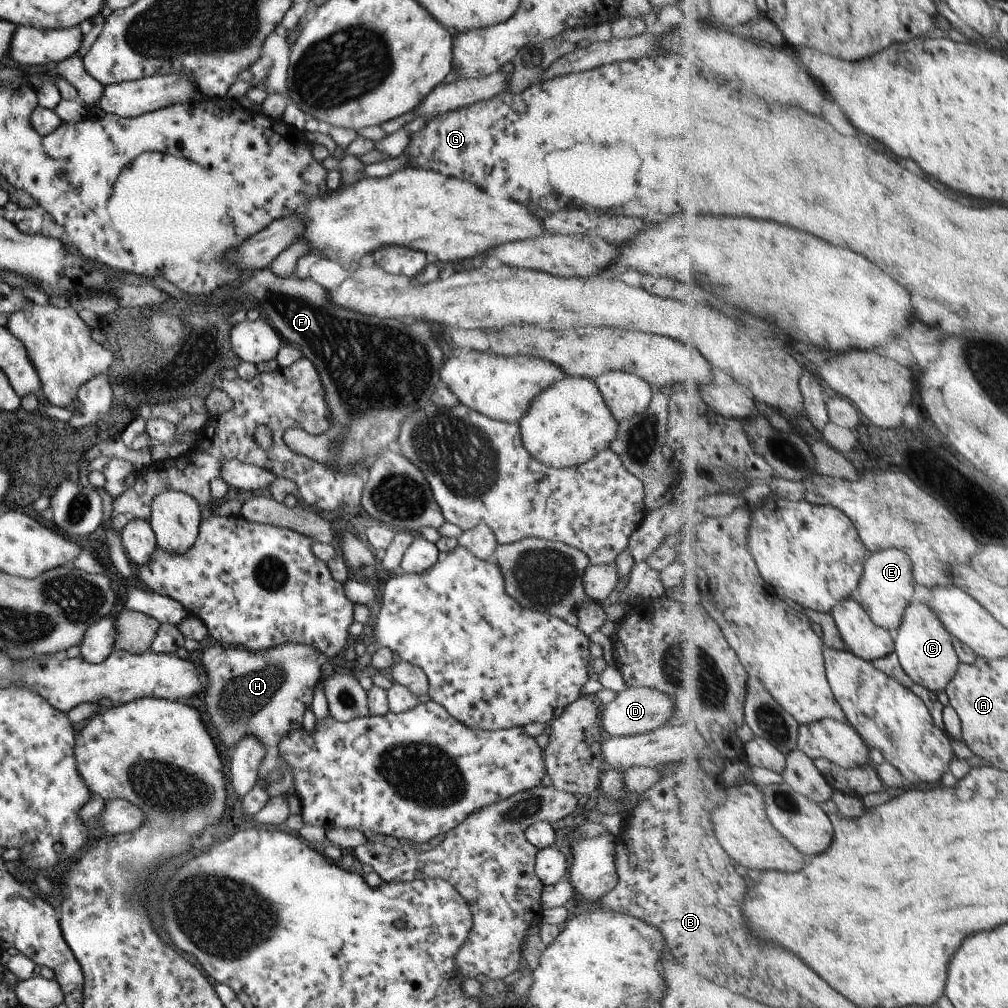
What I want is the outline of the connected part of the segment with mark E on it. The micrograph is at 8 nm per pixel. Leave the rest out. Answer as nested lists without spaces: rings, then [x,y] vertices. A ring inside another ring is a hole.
[[[883,549],[869,556],[854,597],[864,604],[879,626],[895,632],[904,622],[905,611],[913,602],[915,582],[912,558],[901,549]]]

